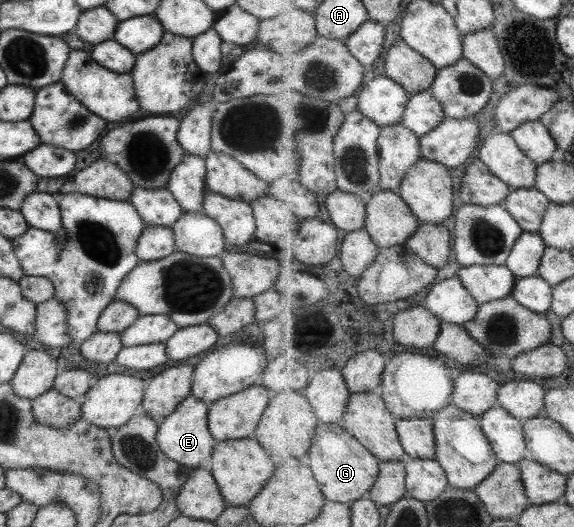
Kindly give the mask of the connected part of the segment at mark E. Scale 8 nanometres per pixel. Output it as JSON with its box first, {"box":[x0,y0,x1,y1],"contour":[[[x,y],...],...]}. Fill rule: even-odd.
{"box":[155,395,216,468],"contour":[[[192,395],[186,396],[176,409],[157,425],[155,443],[168,459],[187,468],[198,468],[202,459],[208,460],[216,443],[207,429],[207,405]]]}

